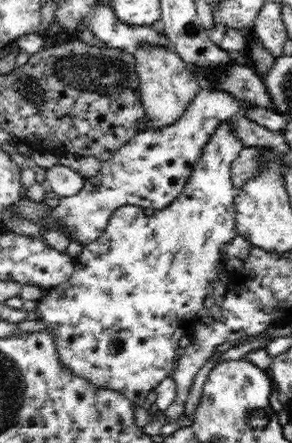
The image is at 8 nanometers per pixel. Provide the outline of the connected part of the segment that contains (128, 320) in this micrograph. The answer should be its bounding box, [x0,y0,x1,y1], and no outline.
[36,120,244,407]

